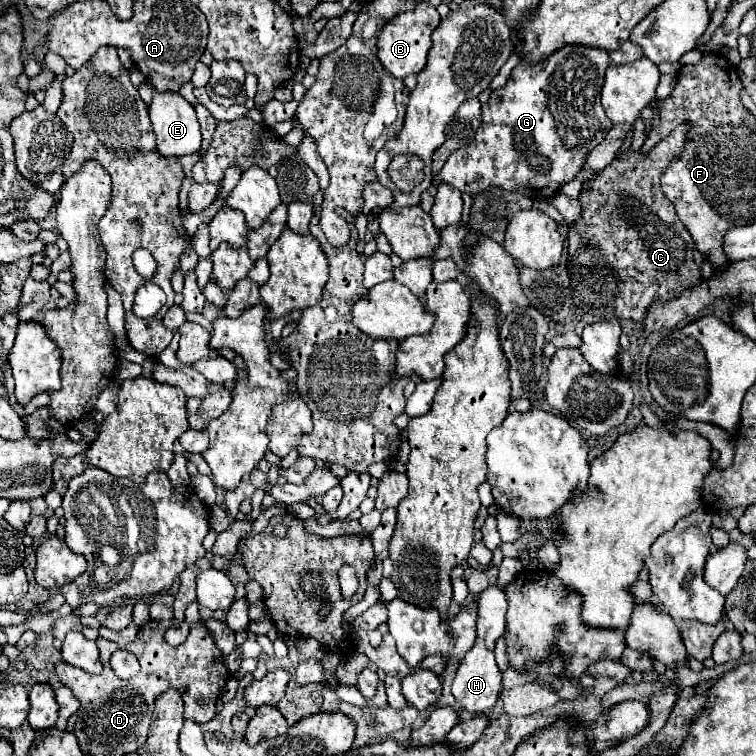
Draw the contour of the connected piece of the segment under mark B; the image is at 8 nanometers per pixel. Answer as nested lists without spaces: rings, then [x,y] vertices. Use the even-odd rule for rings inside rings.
[[[420,2],[414,10],[398,14],[392,22],[388,22],[382,32],[378,34],[378,58],[384,68],[394,78],[406,78],[410,74],[418,74],[426,66],[426,56],[430,50],[430,34],[440,24],[440,14],[434,6]]]

